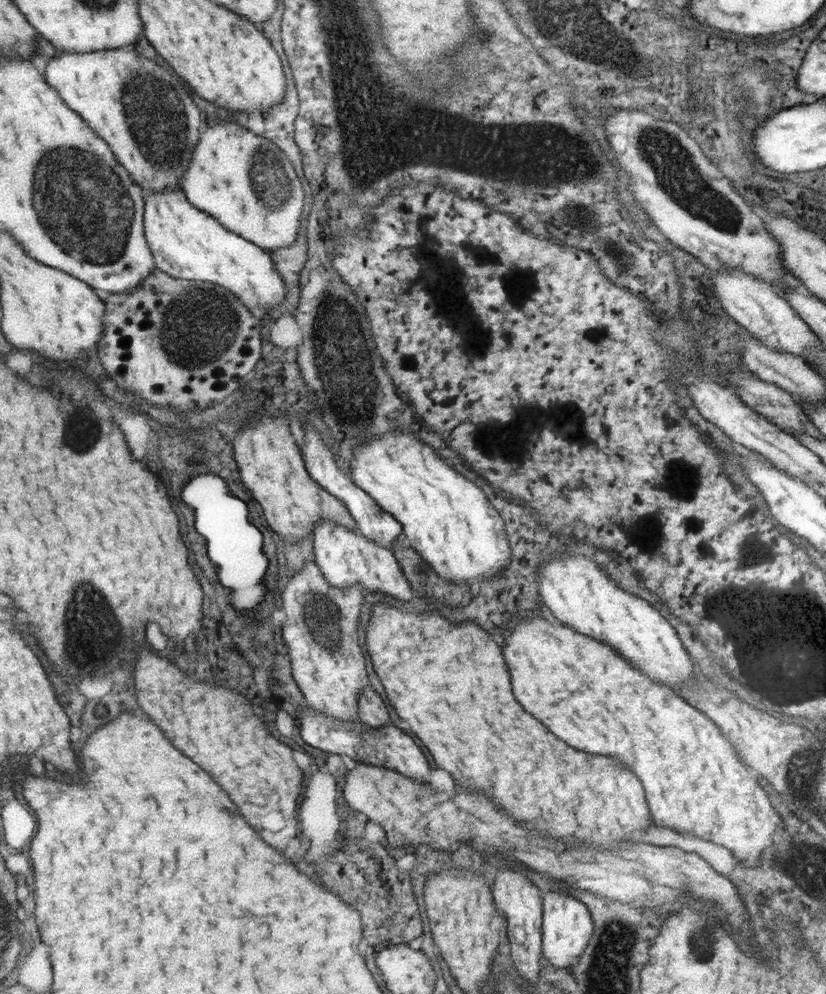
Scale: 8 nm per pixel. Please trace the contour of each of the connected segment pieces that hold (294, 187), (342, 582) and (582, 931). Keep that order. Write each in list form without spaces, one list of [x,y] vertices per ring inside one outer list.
[[[222,120],[202,134],[190,169],[186,171],[183,189],[196,207],[214,215],[230,230],[267,251],[289,248],[298,240],[298,226],[302,226],[302,216],[306,208],[306,192],[296,166],[278,143],[264,135],[253,134],[252,130],[238,122]]]
[[[322,520],[316,525],[315,532],[316,561],[320,563],[322,571],[328,581],[335,587],[347,590],[352,585],[366,586],[370,591],[384,592],[398,600],[410,600],[412,590],[405,577],[401,563],[396,554],[388,547],[378,545],[376,541],[368,539],[366,535],[350,529],[336,520]]]
[[[557,891],[544,893],[544,924],[542,924],[542,952],[544,958],[554,966],[570,966],[590,942],[593,922],[590,911],[584,903],[570,894]]]

